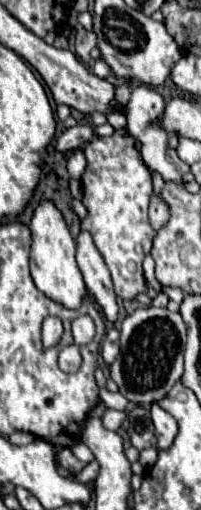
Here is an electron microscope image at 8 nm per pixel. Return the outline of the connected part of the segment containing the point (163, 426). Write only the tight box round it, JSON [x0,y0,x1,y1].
[151,404,177,450]

